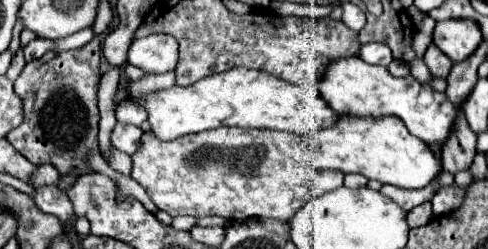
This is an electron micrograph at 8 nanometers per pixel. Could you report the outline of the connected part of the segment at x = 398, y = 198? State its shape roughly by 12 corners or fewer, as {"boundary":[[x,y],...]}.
{"boundary":[[438,179],[424,191],[382,185],[380,193],[404,211],[430,201]]}

